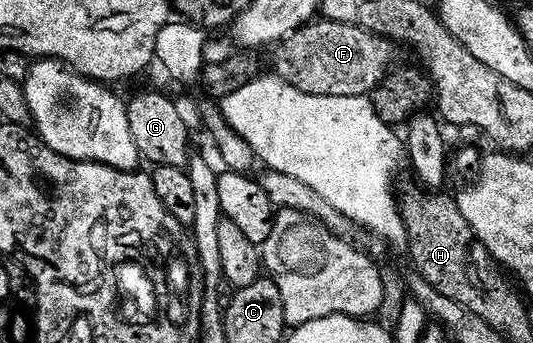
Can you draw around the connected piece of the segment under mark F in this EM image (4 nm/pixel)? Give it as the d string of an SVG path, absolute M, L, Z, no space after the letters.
M321 17L288 34L274 50L274 74L309 94L351 97L366 96L388 76L396 46L359 25L337 23Z

